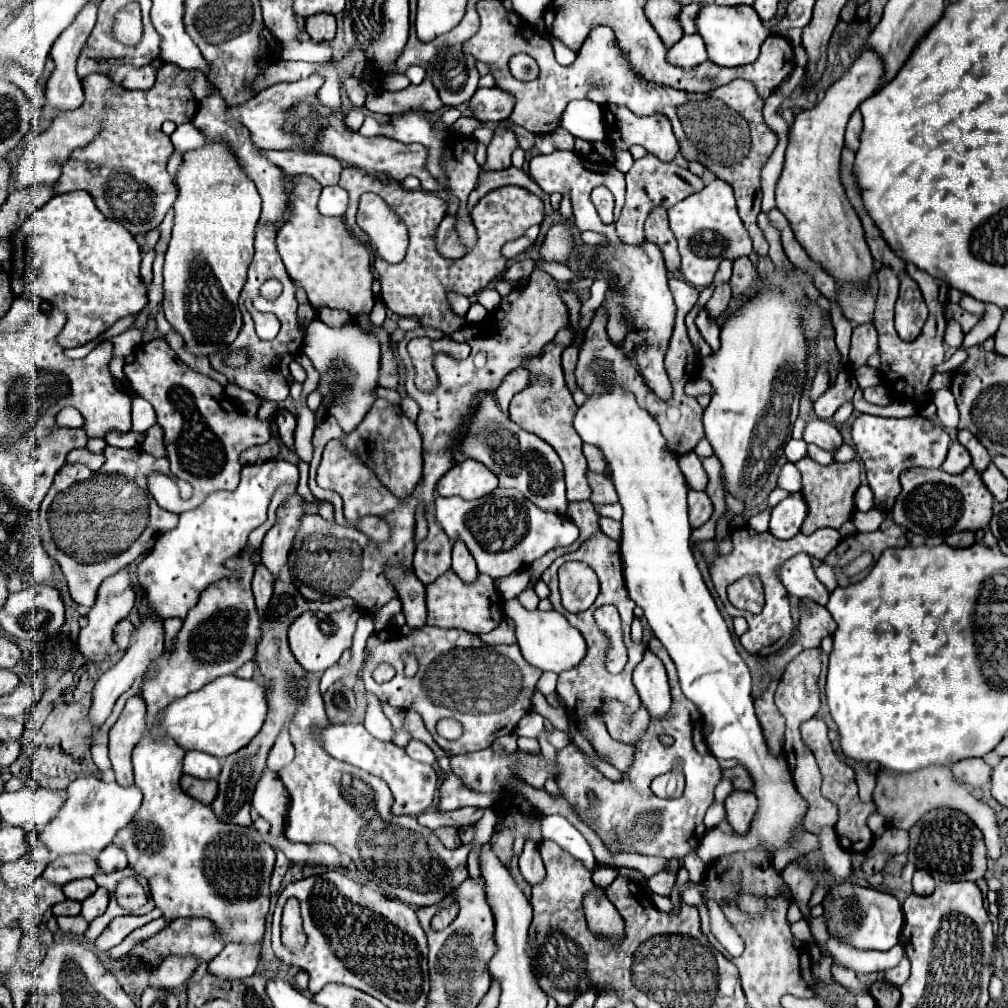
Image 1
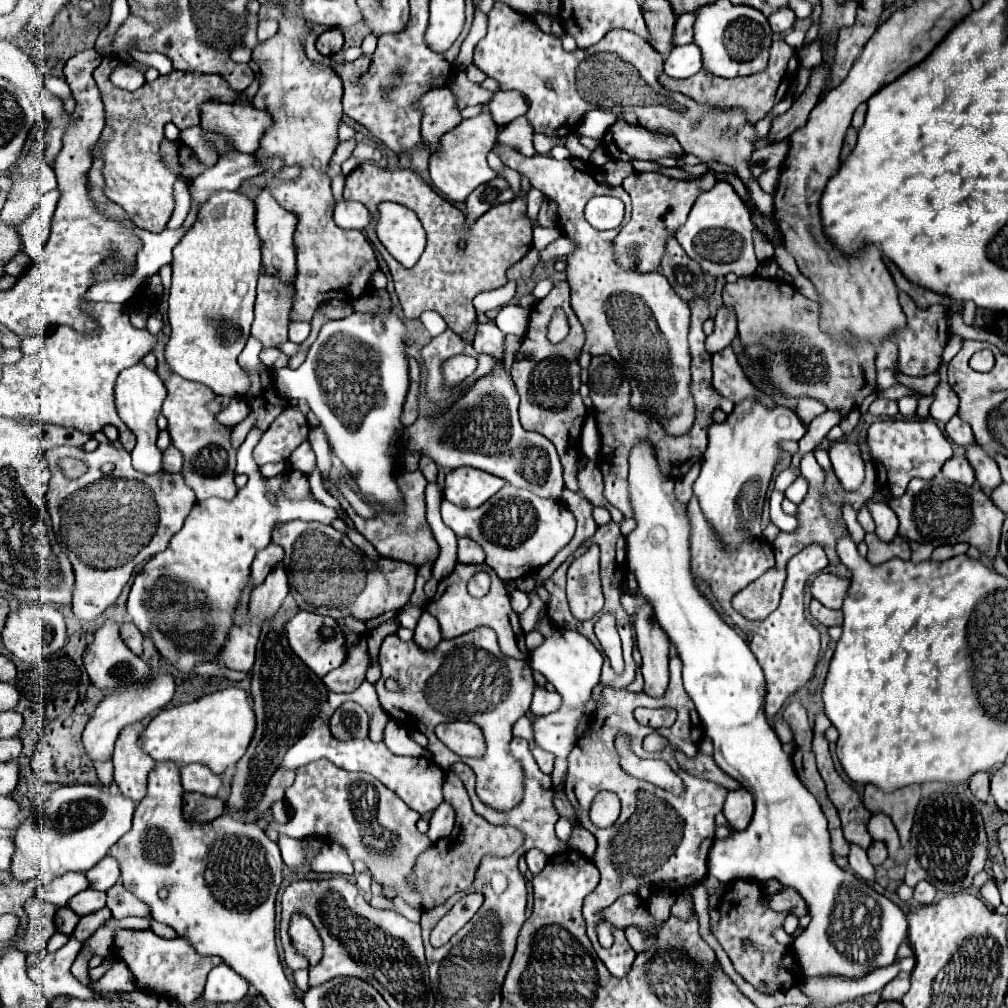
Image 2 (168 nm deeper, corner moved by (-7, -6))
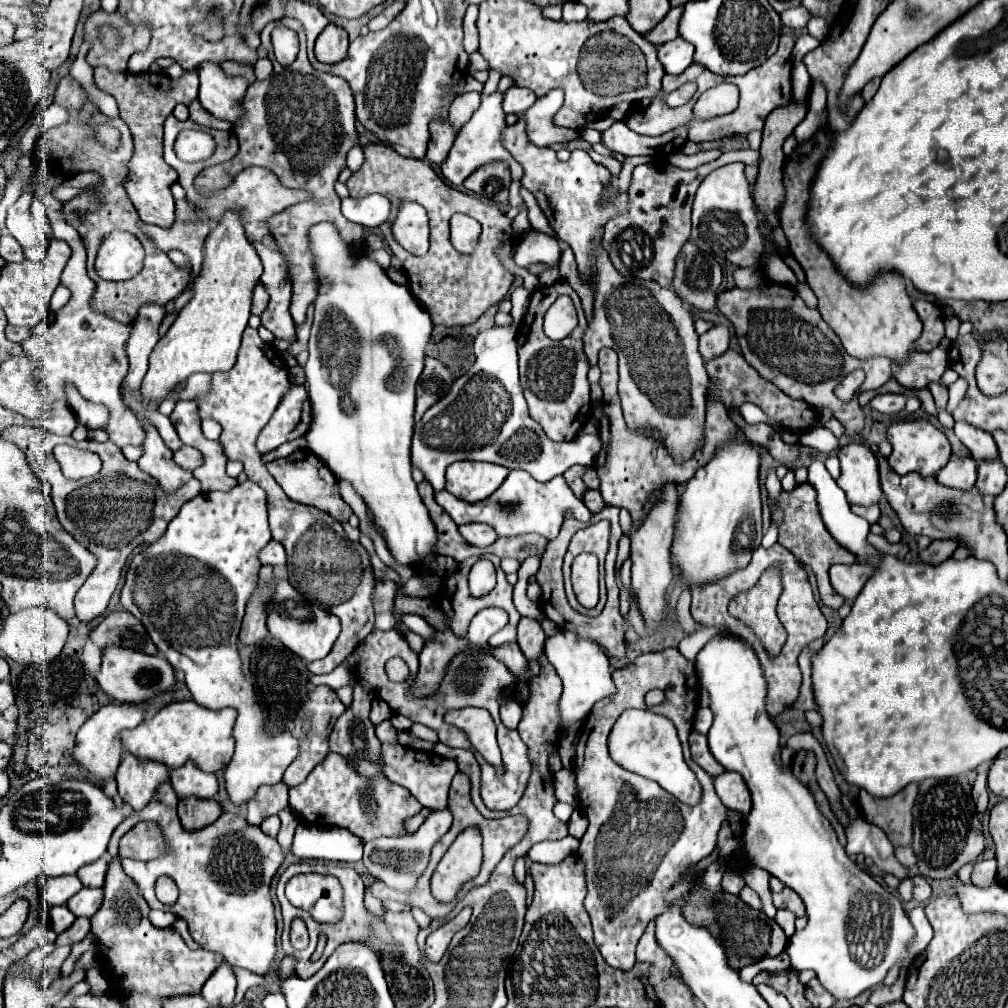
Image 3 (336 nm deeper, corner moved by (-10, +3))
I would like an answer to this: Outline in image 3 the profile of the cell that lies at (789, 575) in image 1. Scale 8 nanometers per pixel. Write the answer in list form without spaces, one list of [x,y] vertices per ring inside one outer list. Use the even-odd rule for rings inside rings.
[[[856,562],[856,564],[836,564],[830,568],[830,582],[832,588],[844,596],[846,600],[854,600],[860,590],[864,588],[866,580],[874,574],[876,566],[868,564],[868,562]]]

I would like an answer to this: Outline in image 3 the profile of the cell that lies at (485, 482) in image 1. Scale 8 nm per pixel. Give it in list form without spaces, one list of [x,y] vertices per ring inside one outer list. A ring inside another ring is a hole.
[[[454,462],[446,470],[446,490],[460,500],[486,500],[508,476],[508,468],[490,462]]]

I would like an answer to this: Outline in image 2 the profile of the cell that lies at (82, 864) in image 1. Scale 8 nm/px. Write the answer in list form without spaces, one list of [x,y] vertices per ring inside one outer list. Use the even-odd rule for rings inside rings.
[[[65,873],[61,877],[55,877],[49,885],[37,889],[37,895],[43,899],[43,901],[49,901],[49,903],[55,903],[59,907],[65,907],[67,901],[77,895],[79,891],[87,889],[89,887],[89,881],[85,877],[85,873]]]

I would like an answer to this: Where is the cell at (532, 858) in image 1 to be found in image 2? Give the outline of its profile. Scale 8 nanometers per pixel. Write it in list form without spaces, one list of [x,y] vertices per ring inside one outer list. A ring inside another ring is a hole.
[[[531,849],[531,851],[527,851],[525,859],[527,859],[529,871],[531,871],[533,875],[539,875],[541,869],[545,867],[545,863],[547,863],[547,855],[545,855],[543,851],[539,851],[539,849]]]

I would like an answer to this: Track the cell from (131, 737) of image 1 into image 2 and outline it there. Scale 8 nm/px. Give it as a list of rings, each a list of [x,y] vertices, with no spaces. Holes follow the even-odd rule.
[[[127,725],[115,743],[113,765],[115,783],[125,797],[141,801],[145,797],[147,775],[155,767],[155,761],[141,747],[143,725]]]

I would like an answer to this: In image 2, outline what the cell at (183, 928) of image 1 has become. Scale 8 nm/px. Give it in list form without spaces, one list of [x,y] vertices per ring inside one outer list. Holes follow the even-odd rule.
[[[119,929],[115,937],[113,955],[127,963],[127,967],[133,971],[137,979],[139,989],[153,989],[159,995],[175,999],[183,1006],[191,1005],[197,997],[201,997],[209,971],[221,963],[219,957],[199,955],[185,937],[163,939],[155,935],[151,929],[147,931]]]

